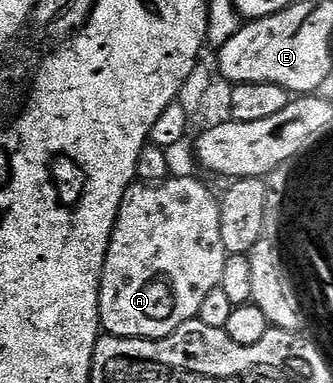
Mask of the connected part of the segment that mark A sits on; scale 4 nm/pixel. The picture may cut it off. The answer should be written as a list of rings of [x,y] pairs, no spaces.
[[[169,176],[168,180],[162,181],[158,185],[133,183],[122,199],[120,210],[118,211],[118,219],[114,223],[108,254],[104,260],[104,270],[100,276],[100,324],[105,334],[113,337],[145,337],[147,341],[157,341],[163,337],[169,337],[174,330],[182,327],[182,323],[197,320],[206,295],[210,295],[210,291],[220,288],[222,271],[226,268],[226,259],[230,256],[222,243],[220,197],[217,194],[212,194],[196,177],[176,176]]]

